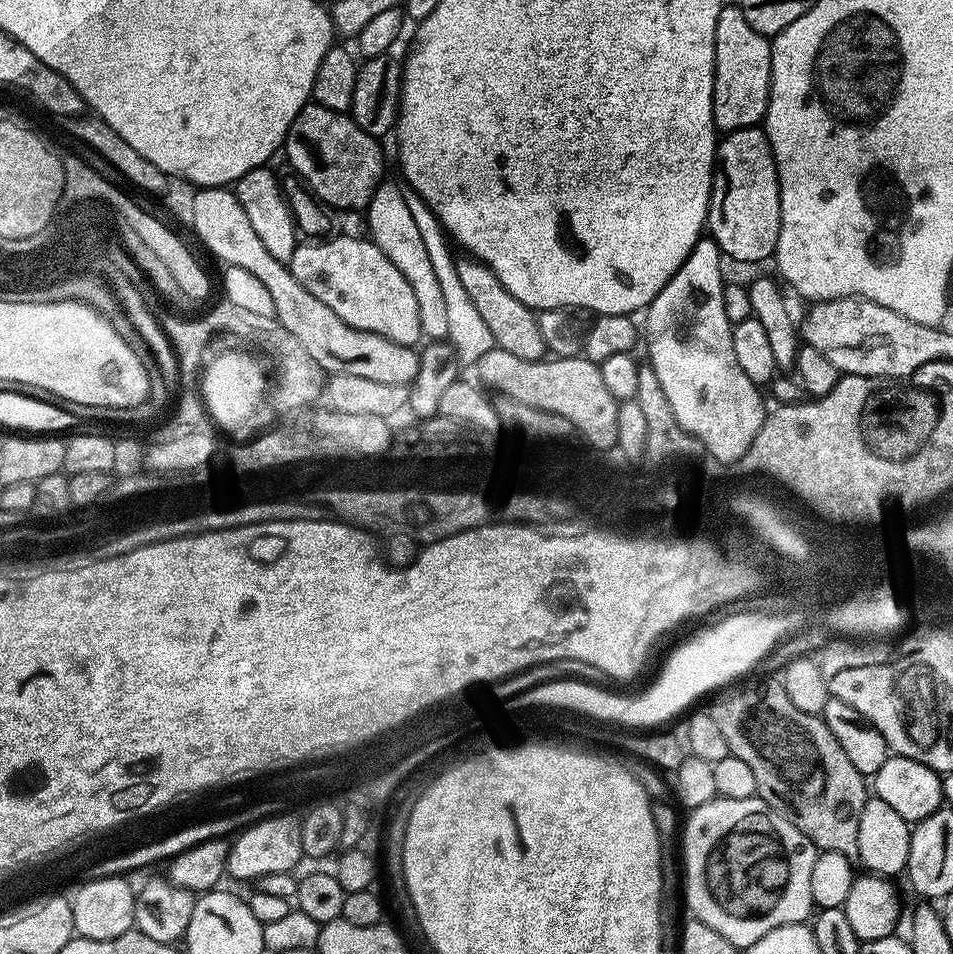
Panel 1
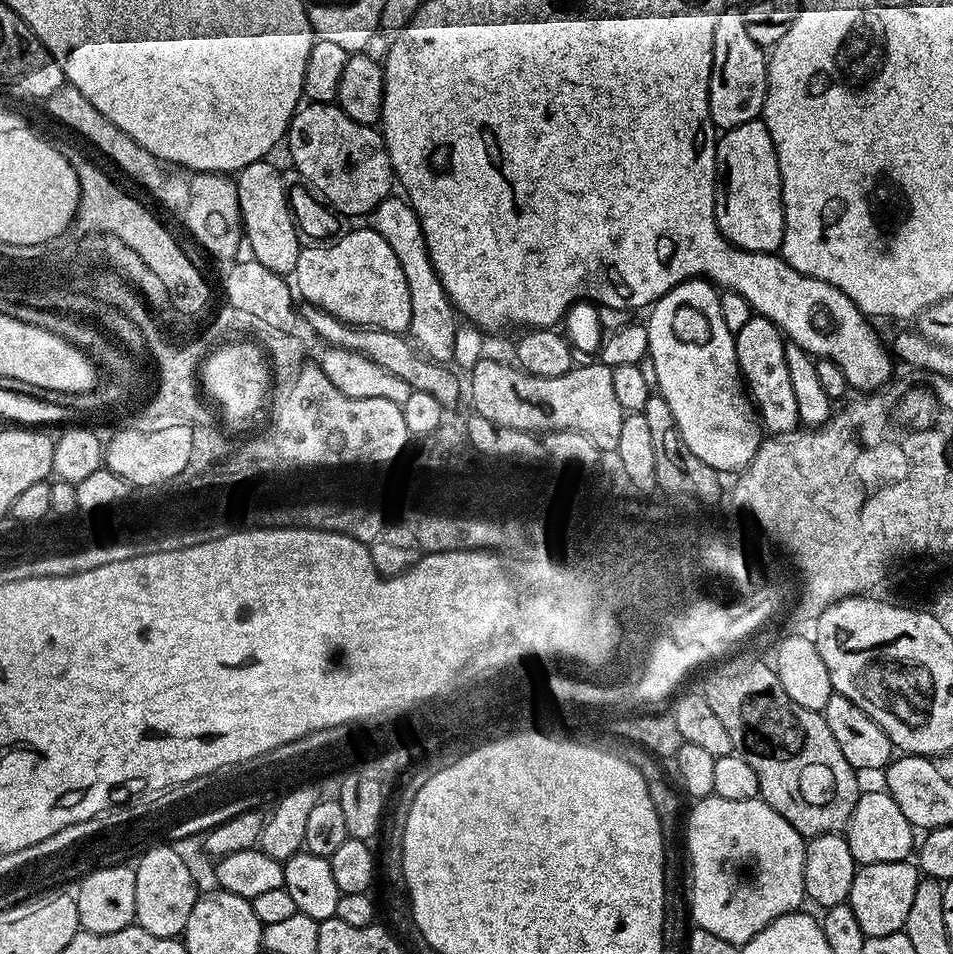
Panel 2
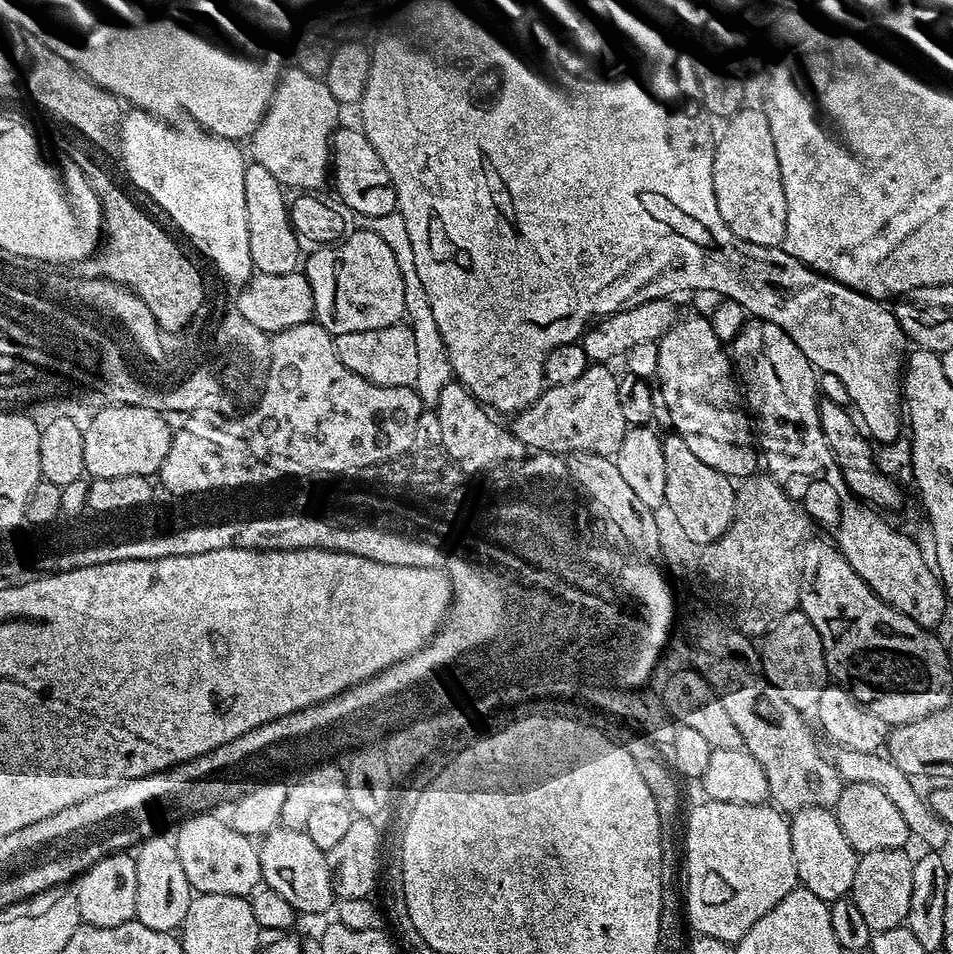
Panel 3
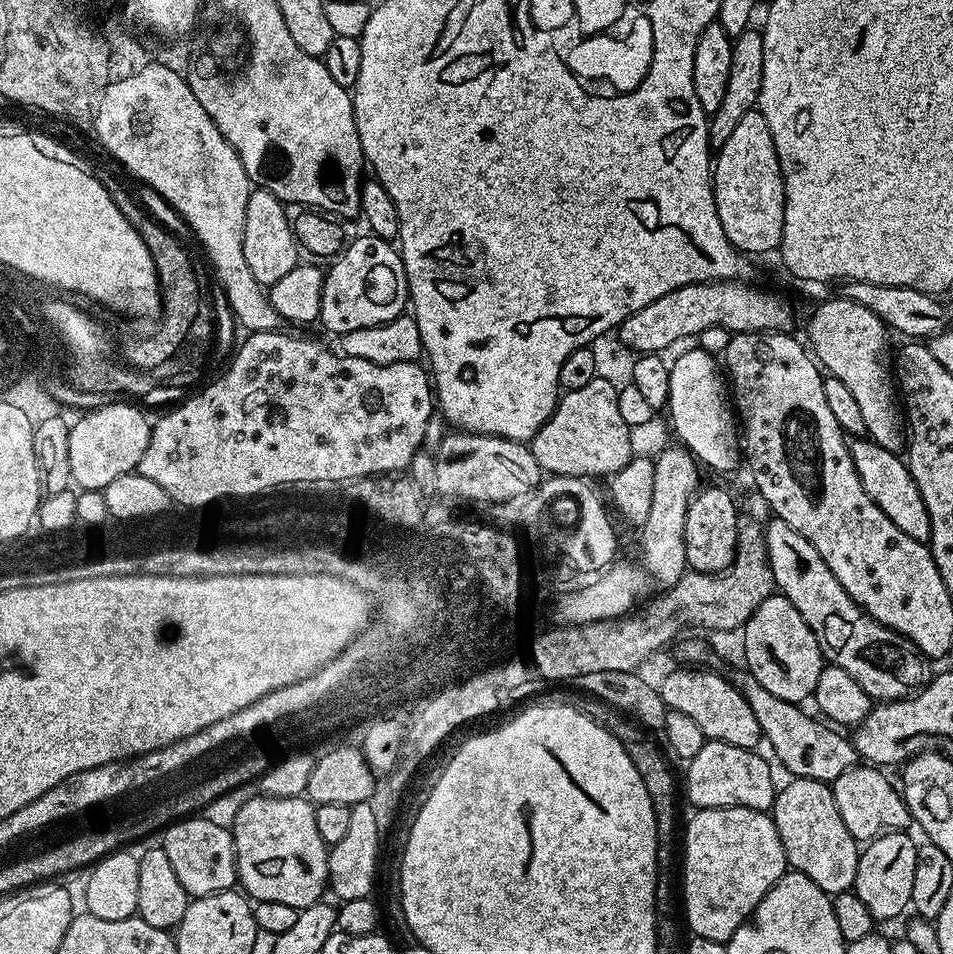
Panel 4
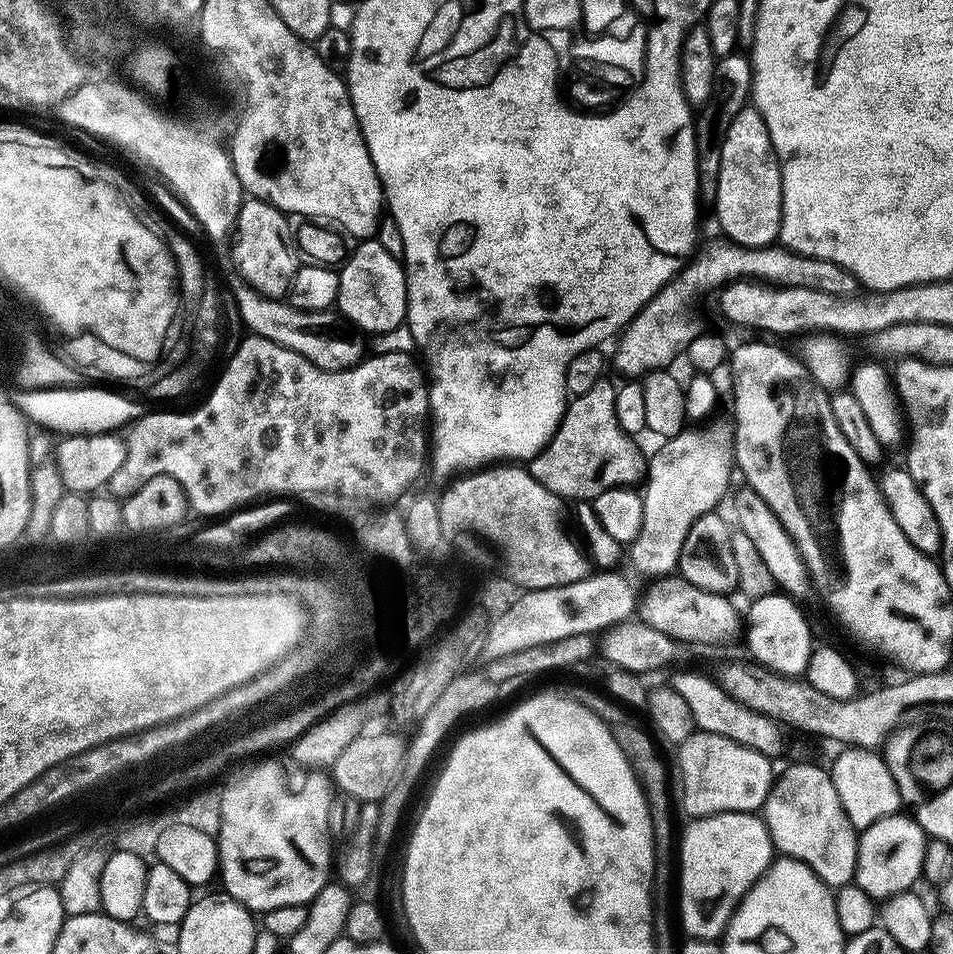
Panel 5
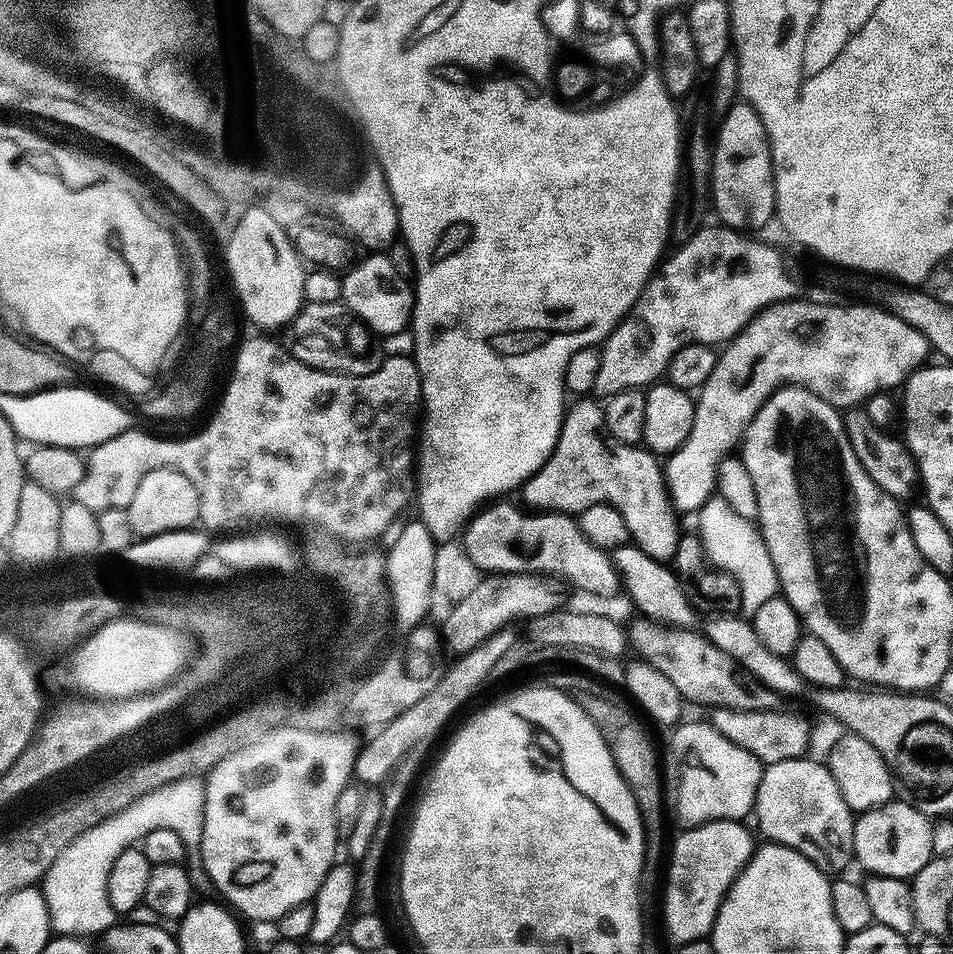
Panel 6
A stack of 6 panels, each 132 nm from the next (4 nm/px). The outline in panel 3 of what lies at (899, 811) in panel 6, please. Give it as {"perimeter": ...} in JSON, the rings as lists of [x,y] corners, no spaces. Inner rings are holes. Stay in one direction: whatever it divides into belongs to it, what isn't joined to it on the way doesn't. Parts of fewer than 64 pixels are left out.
{"perimeter":[[[904,848],[874,850],[863,853],[857,859],[850,899],[854,902],[854,906],[858,906],[858,911],[861,912],[862,918],[866,921],[866,926],[870,926],[873,933],[882,930],[894,930],[907,921],[910,910],[910,890],[914,886],[914,874],[912,873],[914,860],[911,855],[908,857],[906,853]]]}

